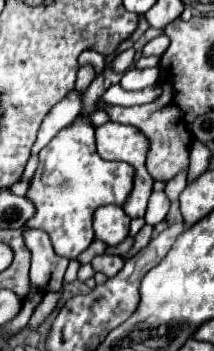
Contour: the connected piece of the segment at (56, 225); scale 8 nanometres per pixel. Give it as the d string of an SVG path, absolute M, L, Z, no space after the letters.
M86 116L76 118L72 126L62 128L50 144L40 150L40 166L26 194L36 204L36 216L30 218L28 226L48 232L58 256L76 258L94 240L94 210L104 204L122 206L132 190L132 176L132 166L106 162L96 154L94 126L90 126Z

